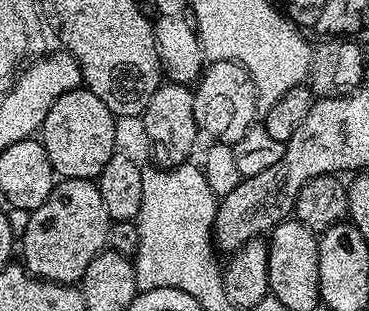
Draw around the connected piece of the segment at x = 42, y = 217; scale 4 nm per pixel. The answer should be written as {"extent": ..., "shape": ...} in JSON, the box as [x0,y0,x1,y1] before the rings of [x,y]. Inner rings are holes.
{"extent":[19,177,110,285],"shape":[[[74,177],[58,180],[51,195],[47,195],[38,209],[32,210],[27,231],[19,239],[19,253],[25,256],[23,264],[33,276],[43,281],[60,285],[80,282],[91,259],[105,252],[109,244],[110,224],[96,180]]]}

